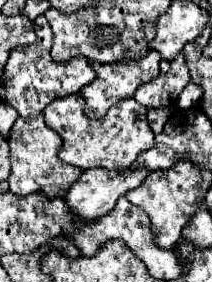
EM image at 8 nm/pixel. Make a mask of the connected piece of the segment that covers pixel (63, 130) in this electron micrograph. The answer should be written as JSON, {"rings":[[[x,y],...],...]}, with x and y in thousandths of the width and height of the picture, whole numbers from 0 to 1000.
{"rings":[[[377,330],[274,344],[236,365],[236,379],[208,387],[208,422],[217,443],[302,493],[283,564],[377,599],[594,599],[670,535],[726,521],[726,472],[689,436],[689,387],[651,372],[623,344],[519,379],[519,394],[481,422],[406,422],[396,344]]]}

